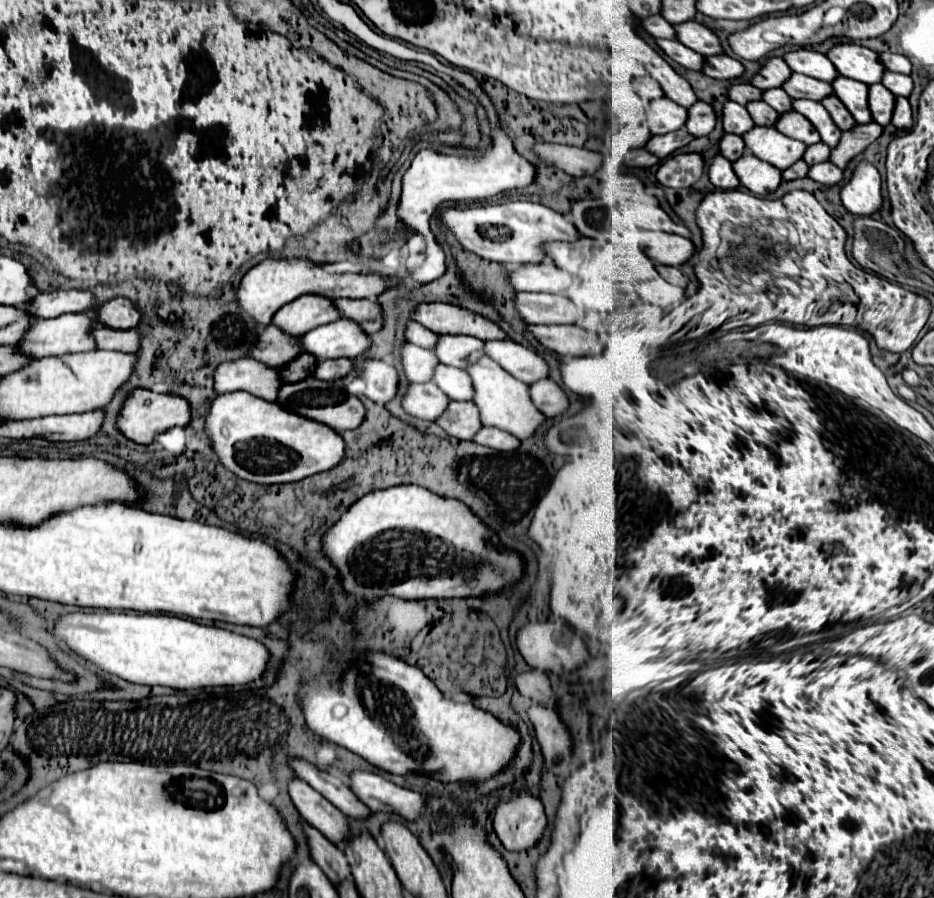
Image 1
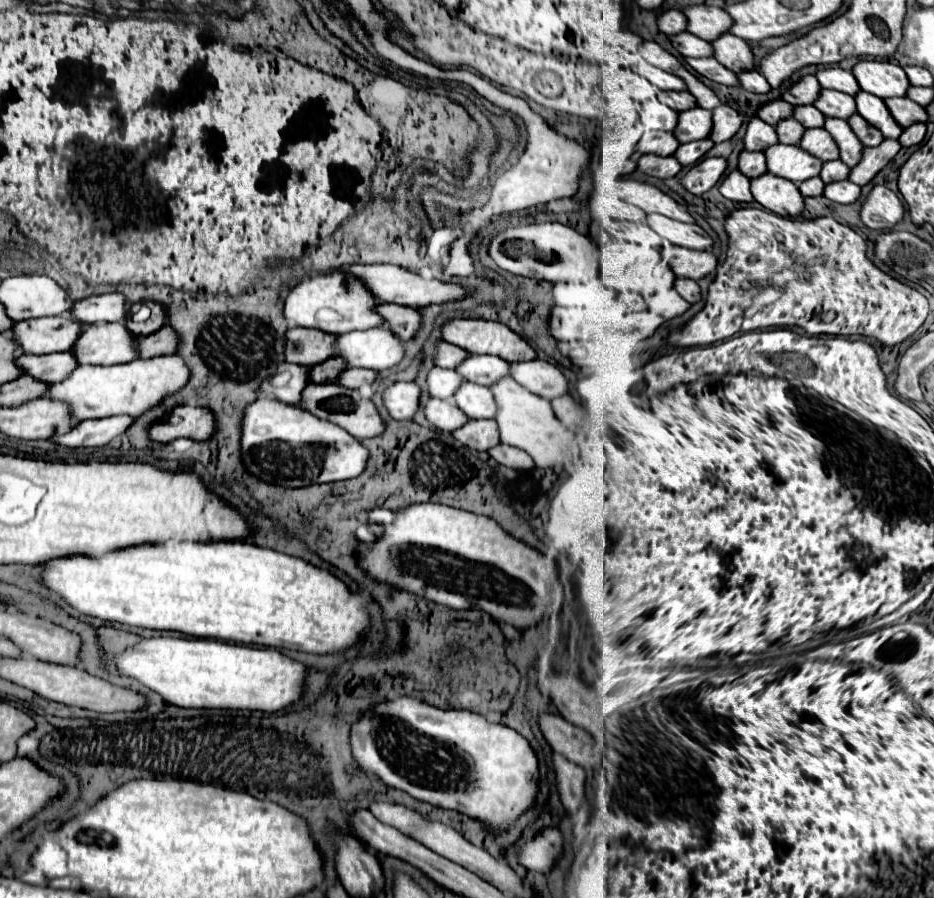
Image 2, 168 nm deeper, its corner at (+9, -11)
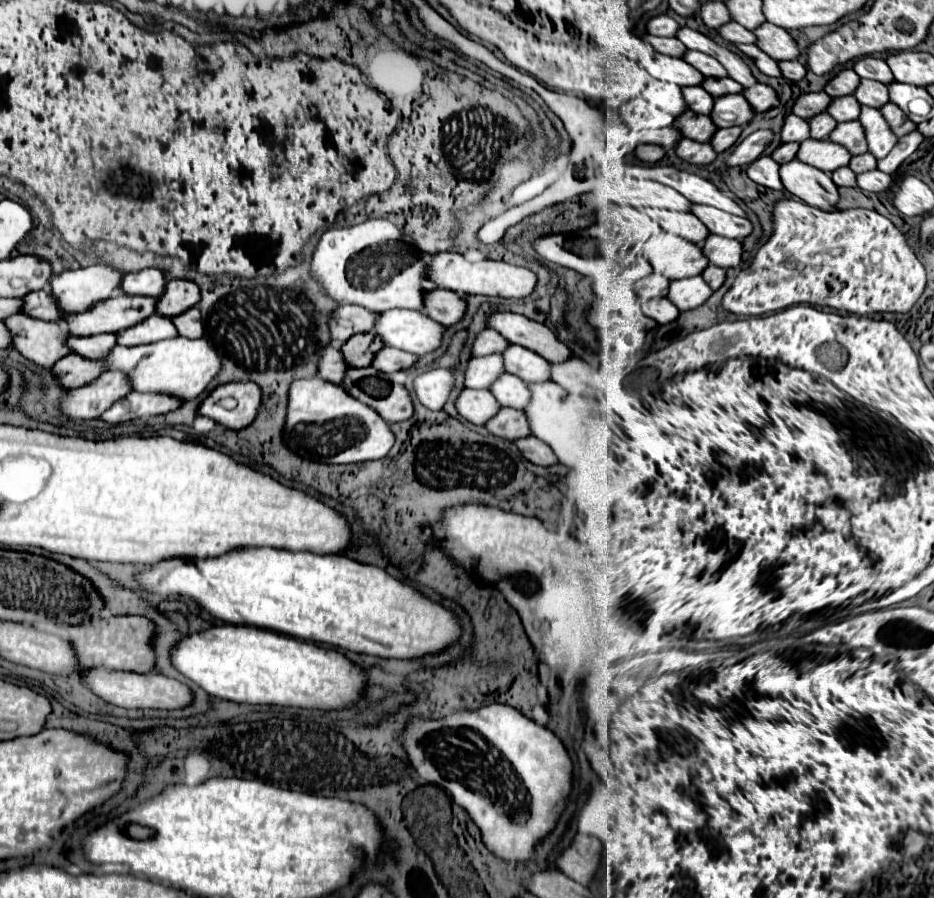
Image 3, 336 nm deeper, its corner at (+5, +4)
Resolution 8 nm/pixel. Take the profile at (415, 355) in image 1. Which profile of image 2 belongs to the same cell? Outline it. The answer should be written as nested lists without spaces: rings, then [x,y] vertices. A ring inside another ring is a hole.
[[[433,366],[427,376],[425,376],[425,382],[427,382],[427,390],[431,396],[435,398],[451,398],[453,392],[459,388],[459,384],[463,382],[463,378],[453,372],[453,370],[447,370],[447,368],[439,368],[439,366]]]

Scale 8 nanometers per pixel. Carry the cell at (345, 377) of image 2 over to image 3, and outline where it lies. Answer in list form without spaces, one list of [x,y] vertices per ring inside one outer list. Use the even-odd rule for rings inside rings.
[[[385,347],[385,349],[379,351],[377,355],[379,355],[379,357],[375,357],[373,367],[383,369],[385,373],[409,369],[409,367],[413,367],[413,365],[419,361],[417,355],[407,353],[407,351],[401,351],[401,349],[395,349],[395,347]]]

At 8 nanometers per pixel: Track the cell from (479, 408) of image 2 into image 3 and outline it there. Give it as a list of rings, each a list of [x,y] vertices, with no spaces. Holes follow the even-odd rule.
[[[505,373],[501,375],[493,385],[491,385],[491,393],[497,397],[497,401],[503,407],[513,407],[513,409],[525,409],[525,405],[529,403],[529,387],[525,381],[521,381],[519,377]]]

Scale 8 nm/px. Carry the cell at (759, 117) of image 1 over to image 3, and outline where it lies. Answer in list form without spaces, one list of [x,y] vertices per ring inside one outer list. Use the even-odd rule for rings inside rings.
[[[821,113],[813,119],[809,119],[809,125],[811,125],[811,137],[815,139],[829,139],[829,133],[837,127],[837,121],[833,121],[829,117],[829,113]]]

